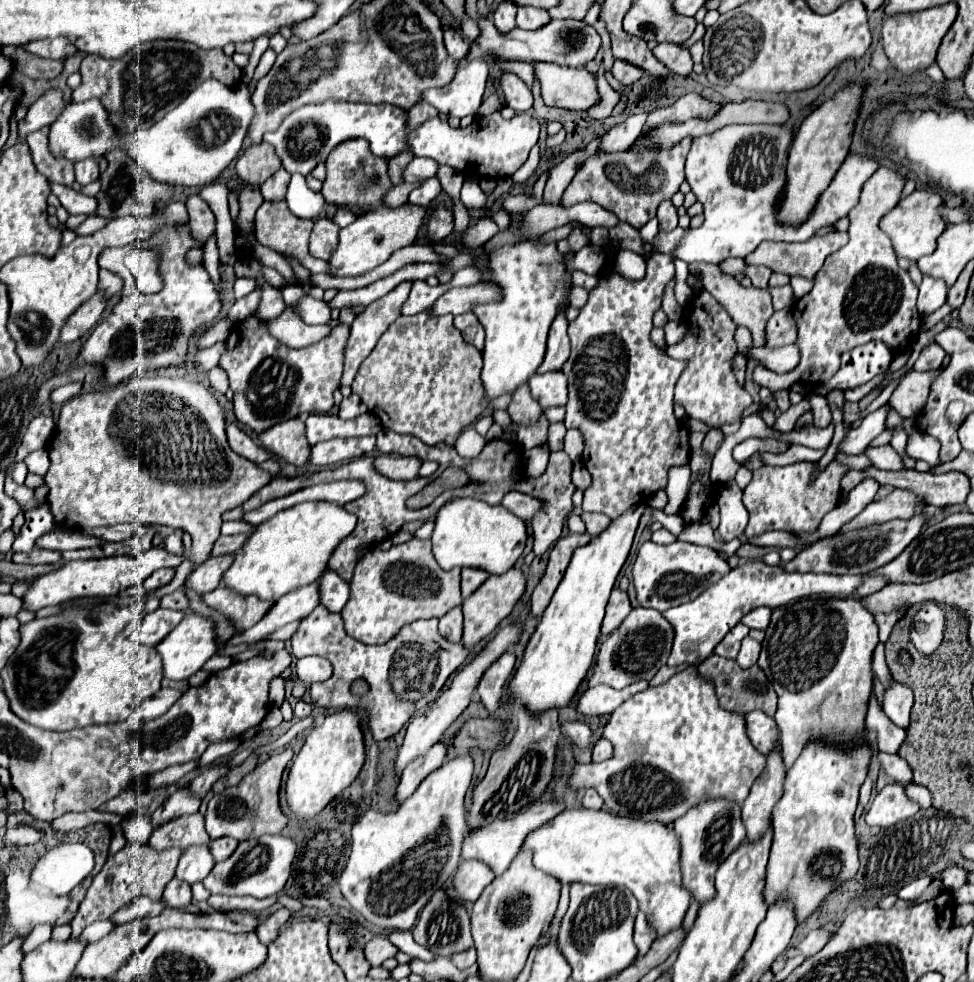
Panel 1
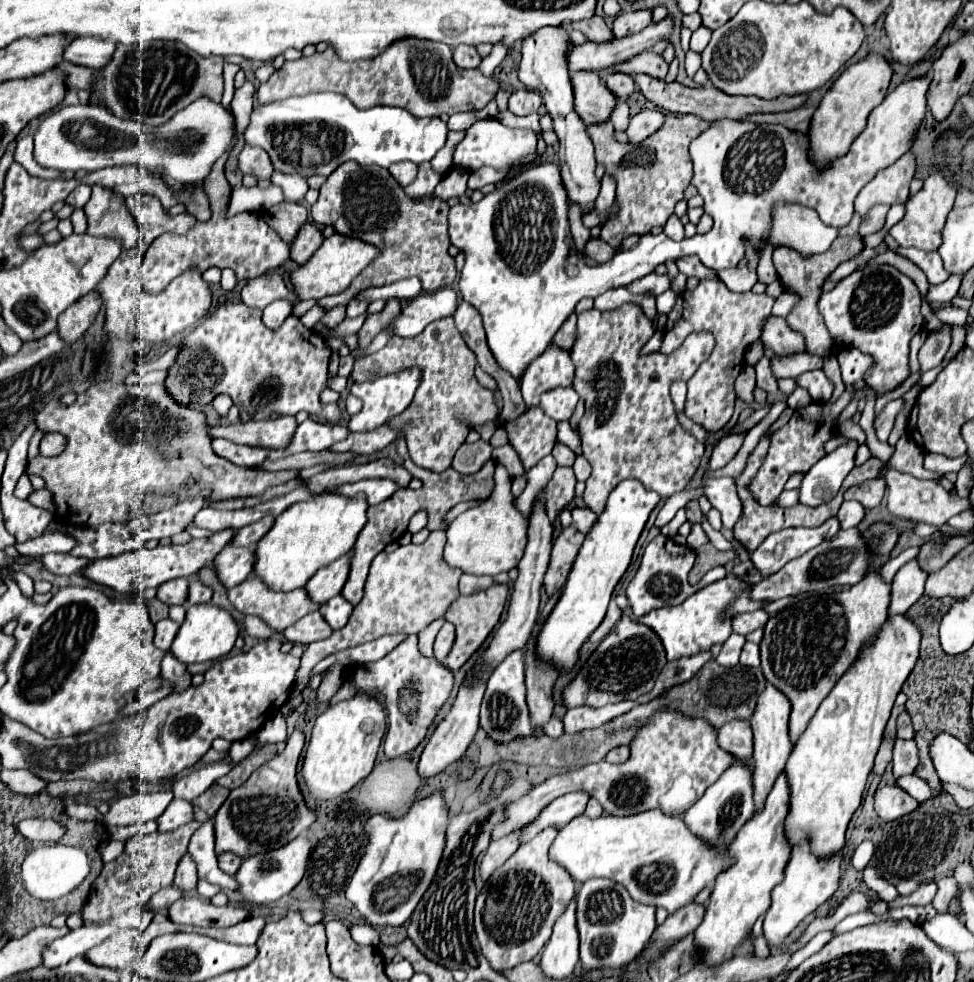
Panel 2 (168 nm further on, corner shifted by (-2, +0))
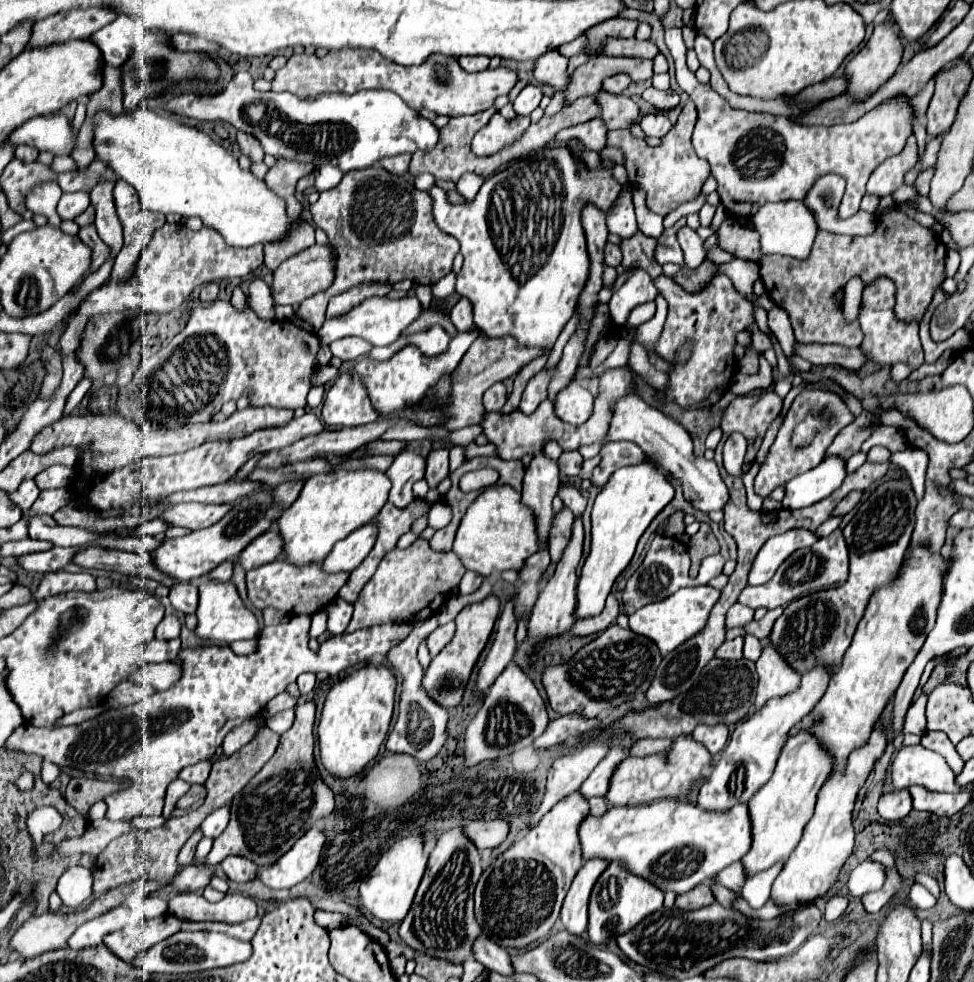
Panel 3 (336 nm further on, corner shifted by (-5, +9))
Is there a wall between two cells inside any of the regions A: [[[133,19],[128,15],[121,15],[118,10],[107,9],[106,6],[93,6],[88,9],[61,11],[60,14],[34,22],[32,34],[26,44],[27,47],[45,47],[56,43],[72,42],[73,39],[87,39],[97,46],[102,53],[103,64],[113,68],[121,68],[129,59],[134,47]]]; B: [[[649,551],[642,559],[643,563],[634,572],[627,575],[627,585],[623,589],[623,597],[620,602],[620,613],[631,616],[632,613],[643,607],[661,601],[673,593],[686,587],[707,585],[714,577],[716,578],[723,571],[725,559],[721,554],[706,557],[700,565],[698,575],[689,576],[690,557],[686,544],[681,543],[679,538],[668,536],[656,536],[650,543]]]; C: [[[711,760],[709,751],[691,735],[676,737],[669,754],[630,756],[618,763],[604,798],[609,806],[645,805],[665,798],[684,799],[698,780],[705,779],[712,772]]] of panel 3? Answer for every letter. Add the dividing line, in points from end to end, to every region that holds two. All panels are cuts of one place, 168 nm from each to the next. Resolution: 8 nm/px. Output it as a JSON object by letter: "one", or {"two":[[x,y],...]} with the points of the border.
{"A":{"two":[[119,13],[110,22],[96,30],[90,37]]},"B":"one","C":"one"}

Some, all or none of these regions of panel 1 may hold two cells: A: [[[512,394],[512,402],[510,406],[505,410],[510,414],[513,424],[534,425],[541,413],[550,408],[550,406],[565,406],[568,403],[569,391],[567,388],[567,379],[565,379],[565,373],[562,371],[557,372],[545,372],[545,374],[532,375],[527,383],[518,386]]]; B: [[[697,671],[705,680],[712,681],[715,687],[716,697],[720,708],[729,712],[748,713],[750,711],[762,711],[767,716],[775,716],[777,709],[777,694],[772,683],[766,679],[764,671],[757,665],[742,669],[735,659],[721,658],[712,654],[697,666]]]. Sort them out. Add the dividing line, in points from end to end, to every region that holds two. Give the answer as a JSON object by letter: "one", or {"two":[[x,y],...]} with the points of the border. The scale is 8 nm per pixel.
{"A":{"two":[[527,383],[530,395],[542,411]]},"B":"one"}

